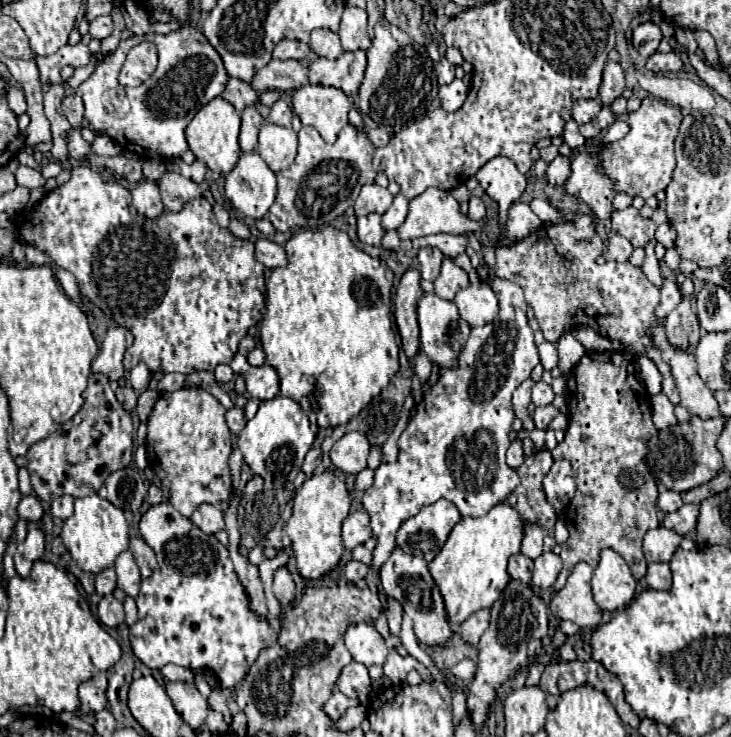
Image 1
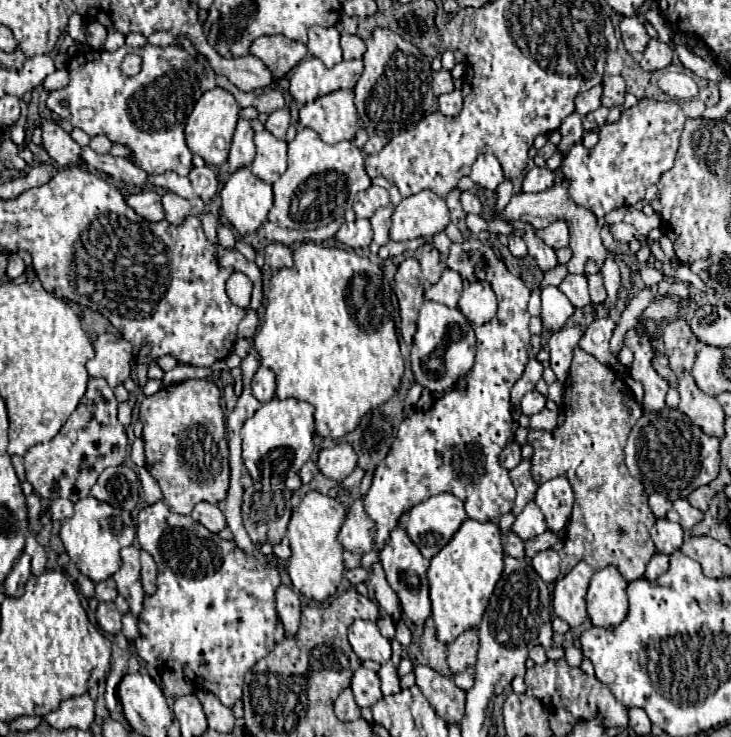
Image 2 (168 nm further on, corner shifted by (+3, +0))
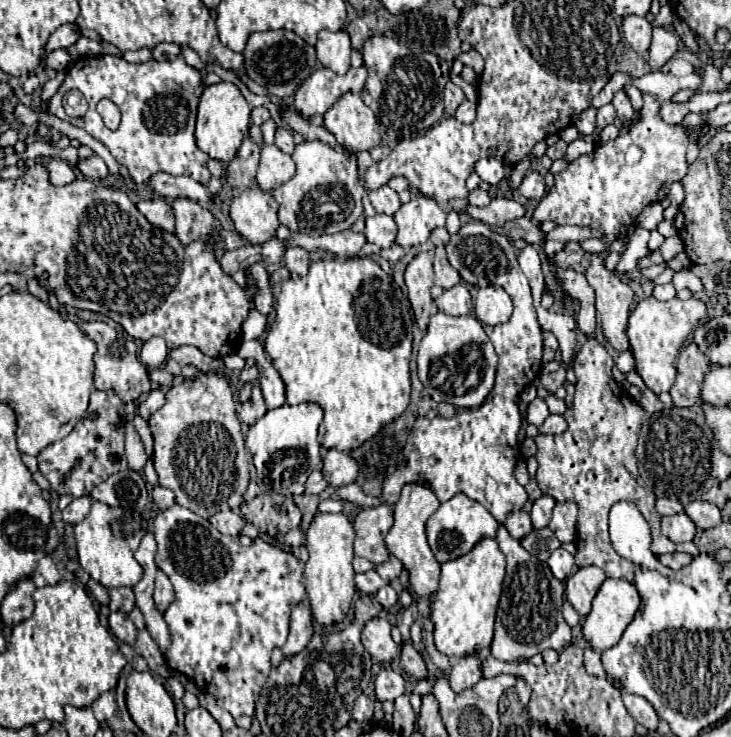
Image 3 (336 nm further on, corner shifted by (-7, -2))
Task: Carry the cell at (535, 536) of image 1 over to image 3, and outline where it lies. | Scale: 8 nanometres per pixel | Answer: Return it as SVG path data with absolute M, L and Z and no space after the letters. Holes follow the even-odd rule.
M541 495L535 503L533 503L533 509L531 509L531 521L533 521L533 527L535 529L541 529L541 527L547 527L549 525L549 519L551 519L551 511L553 507L557 505L557 501L549 495Z

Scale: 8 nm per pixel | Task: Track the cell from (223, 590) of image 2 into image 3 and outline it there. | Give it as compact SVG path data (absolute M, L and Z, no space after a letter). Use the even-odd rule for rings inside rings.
M173 505L173 507L169 507L167 511L161 511L161 513L155 517L153 533L155 533L155 539L157 539L155 563L157 563L157 567L169 577L169 581L173 583L173 589L175 589L175 601L173 601L173 603L169 605L169 609L165 611L165 621L167 621L167 625L169 625L169 633L171 633L171 647L169 647L169 651L165 653L165 659L167 659L169 667L171 667L173 671L179 671L179 673L187 675L189 679L193 679L201 691L213 695L215 701L217 701L217 705L223 707L225 711L229 711L233 717L253 715L255 703L257 703L259 693L261 693L261 687L265 685L267 675L269 675L269 671L271 671L271 663L269 663L271 651L273 651L275 647L282 647L289 634L291 603L297 605L299 601L303 601L303 599L307 597L305 585L301 583L301 581L305 581L305 577L303 577L303 563L301 563L293 553L281 551L279 547L269 545L269 543L263 541L261 537L249 539L249 537L245 537L245 535L239 535L239 537L221 535L207 519L195 515L193 511L189 511L189 509L181 507L181 505Z

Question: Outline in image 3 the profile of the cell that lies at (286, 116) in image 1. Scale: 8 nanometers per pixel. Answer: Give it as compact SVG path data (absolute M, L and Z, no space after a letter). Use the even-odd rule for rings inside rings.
M277 127L277 133L275 133L275 145L277 145L283 153L291 155L291 153L293 153L293 149L295 149L293 135L291 135L285 127Z

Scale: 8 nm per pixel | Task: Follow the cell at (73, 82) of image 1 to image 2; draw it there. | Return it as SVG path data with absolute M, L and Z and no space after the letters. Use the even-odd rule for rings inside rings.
M55 71L53 75L49 75L43 83L43 87L47 91L57 91L61 87L67 87L69 85L69 71Z

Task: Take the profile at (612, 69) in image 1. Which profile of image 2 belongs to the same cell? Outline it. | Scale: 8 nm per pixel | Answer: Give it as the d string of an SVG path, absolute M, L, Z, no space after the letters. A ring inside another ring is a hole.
M609 75L603 81L603 97L601 97L601 105L603 107L613 107L613 105L621 105L625 97L625 79L621 75Z

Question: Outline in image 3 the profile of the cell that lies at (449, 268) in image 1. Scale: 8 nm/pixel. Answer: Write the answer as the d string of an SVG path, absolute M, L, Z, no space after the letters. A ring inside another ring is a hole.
M455 285L447 291L443 291L443 295L435 303L437 303L439 311L451 313L455 317L457 315L469 315L473 311L473 299L463 285Z

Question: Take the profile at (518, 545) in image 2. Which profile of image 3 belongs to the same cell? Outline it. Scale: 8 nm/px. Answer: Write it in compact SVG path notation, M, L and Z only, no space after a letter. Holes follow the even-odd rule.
M525 509L509 513L507 521L505 521L505 527L507 527L507 531L511 533L513 539L521 539L523 535L527 535L533 529L531 517L529 517L529 513Z

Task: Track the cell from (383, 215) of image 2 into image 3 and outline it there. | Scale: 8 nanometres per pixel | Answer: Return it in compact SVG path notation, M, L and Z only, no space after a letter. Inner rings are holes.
M375 215L375 217L367 217L365 219L365 229L363 235L369 243L375 243L381 249L387 249L393 245L395 235L397 235L397 225L393 221L393 217L387 215Z

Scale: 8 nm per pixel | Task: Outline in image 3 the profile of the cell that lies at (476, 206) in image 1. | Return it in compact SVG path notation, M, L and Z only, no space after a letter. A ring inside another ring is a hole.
M477 187L475 191L471 191L471 193L469 193L469 203L471 203L471 205L485 207L489 201L491 201L491 199L489 199L487 191L485 191L485 189L481 189L481 187Z

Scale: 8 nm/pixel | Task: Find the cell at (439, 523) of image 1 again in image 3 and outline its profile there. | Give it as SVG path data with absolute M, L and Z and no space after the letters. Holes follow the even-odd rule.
M459 493L451 497L449 501L441 503L441 507L429 517L427 521L427 539L429 547L439 563L453 561L461 555L467 555L481 539L495 537L499 523L491 517L491 513L479 505L477 501L471 501L465 493Z

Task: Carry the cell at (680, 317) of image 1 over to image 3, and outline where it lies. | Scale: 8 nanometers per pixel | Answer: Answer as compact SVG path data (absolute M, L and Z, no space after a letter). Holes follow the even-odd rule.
M687 343L677 357L677 379L669 389L675 407L693 407L699 401L699 391L705 373L709 371L707 357L695 343Z

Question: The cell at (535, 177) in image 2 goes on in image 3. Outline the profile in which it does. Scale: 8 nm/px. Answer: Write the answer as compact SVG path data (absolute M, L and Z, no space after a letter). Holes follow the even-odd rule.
M527 171L519 185L519 193L527 199L541 199L545 195L545 181L537 171Z

